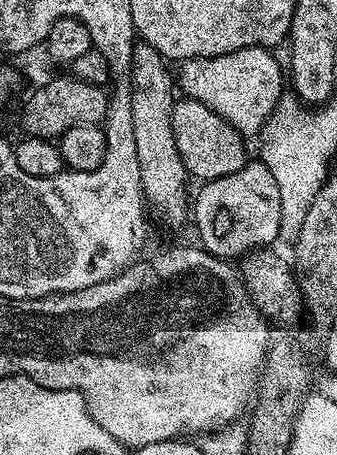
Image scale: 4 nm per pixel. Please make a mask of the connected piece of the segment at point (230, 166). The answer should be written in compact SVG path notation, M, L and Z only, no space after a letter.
M181 97L174 102L173 132L179 149L179 157L183 157L185 162L186 172L190 176L198 175L198 180L208 181L227 177L246 165L246 140L241 132L236 131L223 117L219 117L219 113L215 113L199 101Z

